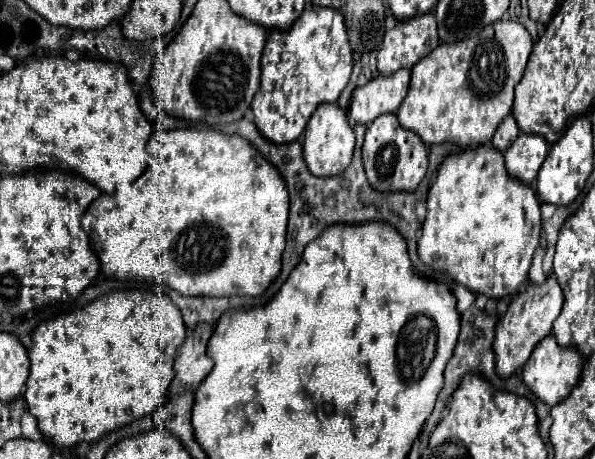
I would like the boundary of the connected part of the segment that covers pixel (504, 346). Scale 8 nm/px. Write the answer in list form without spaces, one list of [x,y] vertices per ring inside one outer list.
[[[549,277],[545,283],[535,285],[529,283],[525,291],[521,291],[511,303],[507,313],[501,317],[501,321],[497,323],[497,331],[495,331],[495,343],[493,343],[493,351],[495,351],[495,369],[497,375],[501,379],[511,377],[517,369],[521,369],[525,365],[525,361],[529,359],[531,351],[535,349],[535,345],[547,337],[553,329],[553,321],[557,319],[557,315],[561,313],[561,305],[563,305],[563,291],[557,283],[555,277]]]

